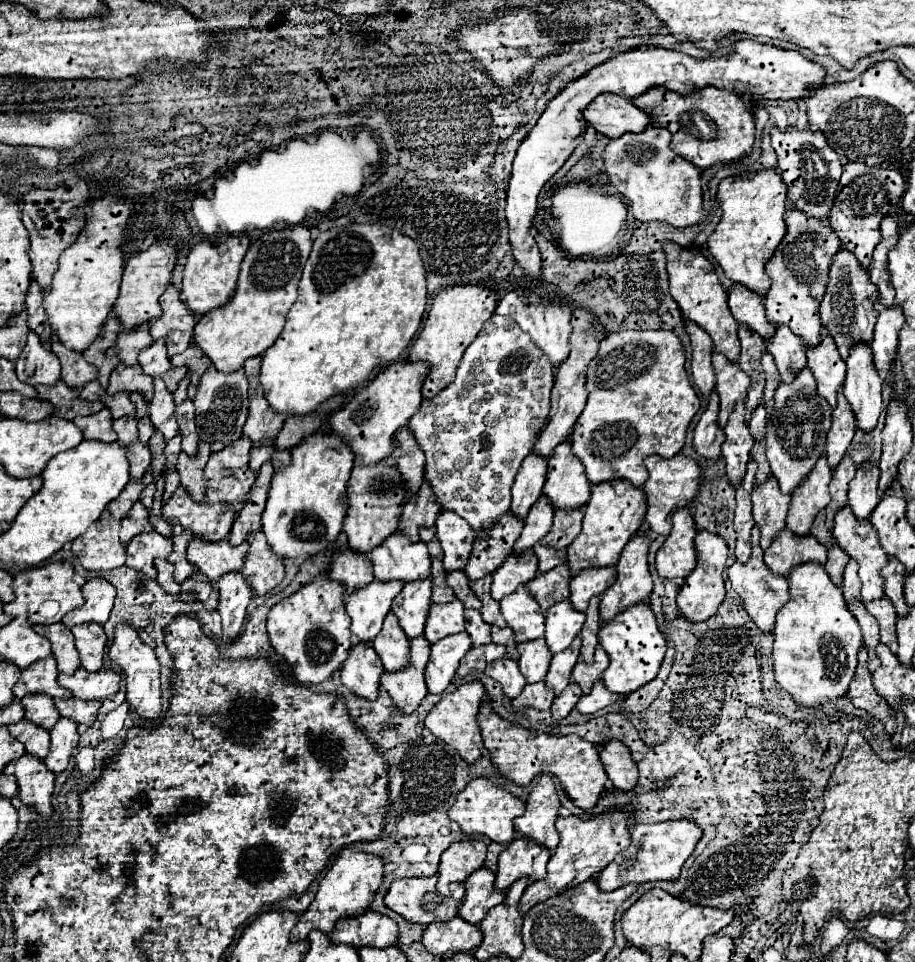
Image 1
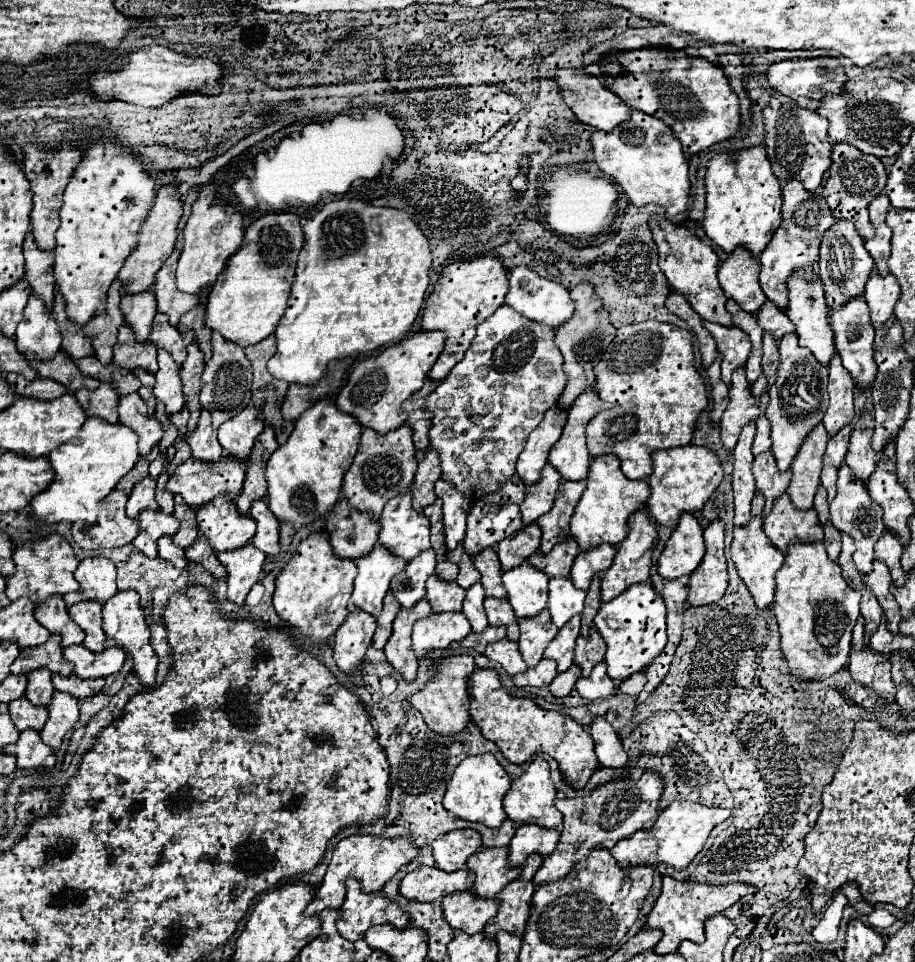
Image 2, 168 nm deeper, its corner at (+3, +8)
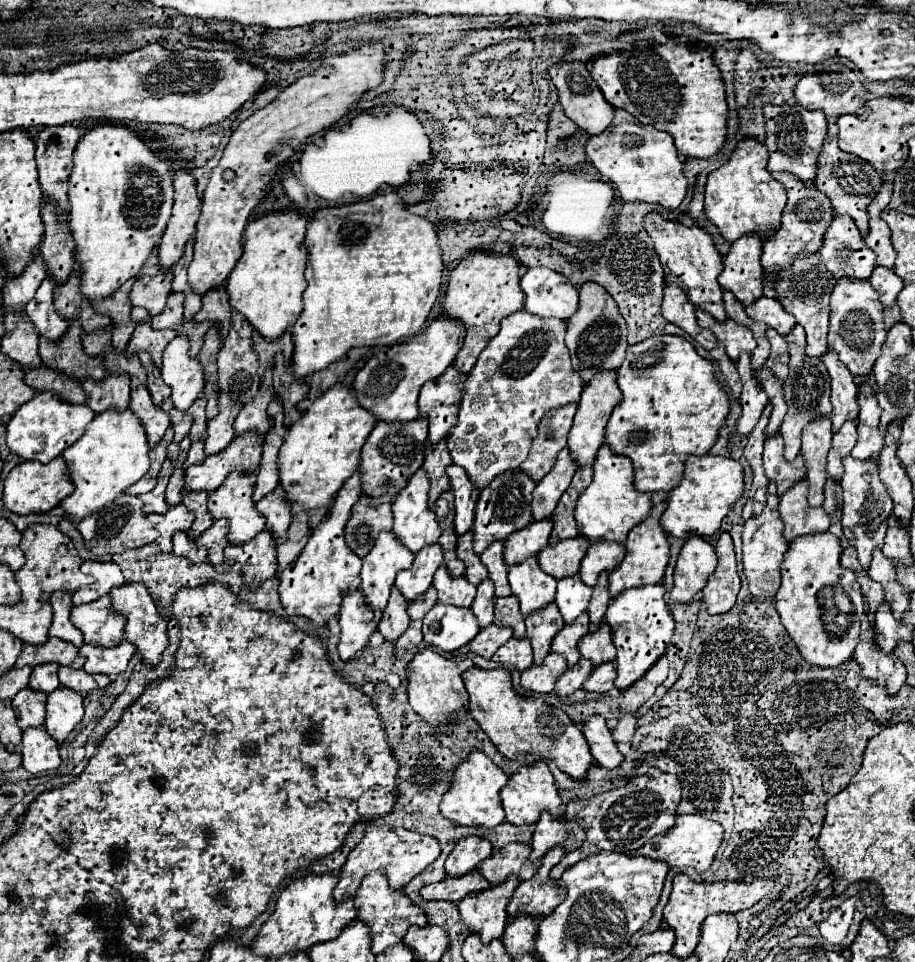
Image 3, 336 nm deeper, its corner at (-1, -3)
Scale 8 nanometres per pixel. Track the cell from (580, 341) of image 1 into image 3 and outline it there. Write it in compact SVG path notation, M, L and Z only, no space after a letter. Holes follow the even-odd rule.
M585 282L581 286L577 314L573 314L567 320L565 344L571 352L573 366L579 370L583 382L589 382L597 372L617 370L621 366L621 360L625 360L625 352L627 352L627 346L629 346L627 344L625 320L619 314L617 302L599 284Z

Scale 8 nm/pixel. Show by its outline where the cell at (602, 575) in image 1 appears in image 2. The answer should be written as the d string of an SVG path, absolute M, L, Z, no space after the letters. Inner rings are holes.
M601 545L601 547L595 547L593 551L579 553L571 569L573 583L577 583L579 589L589 589L593 575L607 571L613 563L613 557L615 557L613 545Z

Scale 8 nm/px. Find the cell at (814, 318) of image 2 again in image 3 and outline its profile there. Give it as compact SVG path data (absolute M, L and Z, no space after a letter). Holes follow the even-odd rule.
M819 252L813 256L805 256L791 264L789 270L781 272L781 280L777 280L777 300L781 306L795 316L795 320L807 332L807 356L823 356L827 352L827 326L829 326L829 298L835 286L833 274L821 262Z

